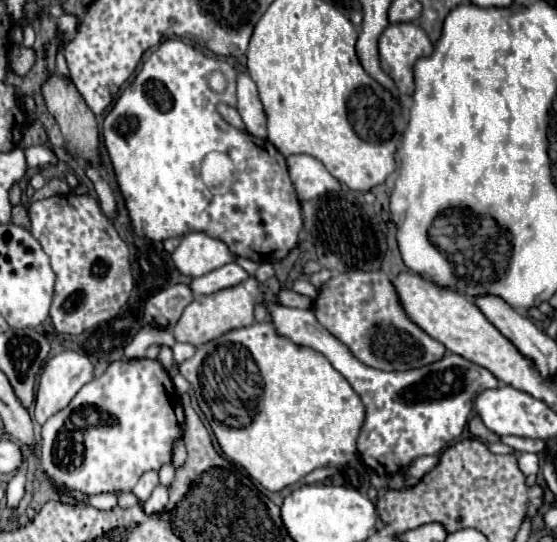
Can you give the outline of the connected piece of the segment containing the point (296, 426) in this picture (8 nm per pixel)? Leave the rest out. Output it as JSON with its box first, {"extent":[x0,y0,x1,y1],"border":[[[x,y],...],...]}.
{"extent":[179,321,365,491],"border":[[[261,321],[261,323],[253,323],[249,327],[241,327],[241,329],[233,329],[233,331],[227,331],[223,333],[219,339],[213,339],[209,343],[203,343],[203,347],[197,347],[195,355],[187,361],[181,363],[181,369],[179,373],[191,383],[193,391],[195,391],[195,397],[197,397],[197,403],[203,411],[203,415],[207,417],[223,453],[227,459],[239,463],[253,479],[257,479],[267,491],[281,491],[283,487],[289,487],[289,485],[295,485],[297,481],[301,481],[305,475],[309,475],[313,469],[319,469],[319,467],[343,467],[347,465],[355,455],[357,455],[357,449],[355,449],[355,439],[359,435],[359,429],[363,425],[363,417],[365,417],[365,411],[363,411],[363,403],[359,399],[359,395],[351,389],[351,385],[347,383],[347,379],[333,369],[333,365],[317,351],[309,349],[309,347],[299,347],[295,343],[291,343],[291,339],[283,337],[277,333],[275,325],[271,321]]]}

